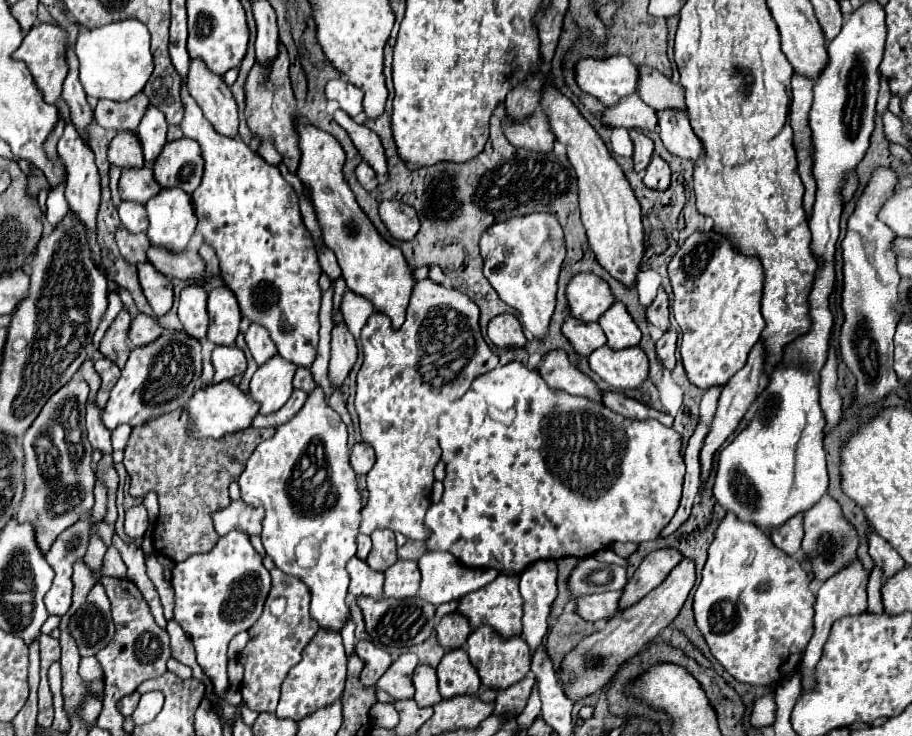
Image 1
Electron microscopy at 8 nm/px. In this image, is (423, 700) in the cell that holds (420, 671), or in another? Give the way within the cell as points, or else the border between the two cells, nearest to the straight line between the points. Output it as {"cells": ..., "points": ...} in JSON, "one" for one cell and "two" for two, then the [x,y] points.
{"cells":"one","points":[[423,686]]}

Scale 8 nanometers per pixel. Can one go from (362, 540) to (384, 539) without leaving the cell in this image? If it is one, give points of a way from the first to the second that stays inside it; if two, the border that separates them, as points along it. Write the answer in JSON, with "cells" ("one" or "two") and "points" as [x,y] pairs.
{"cells":"two","points":[[366,561],[369,552],[371,552],[372,550],[372,540],[370,536]]}

